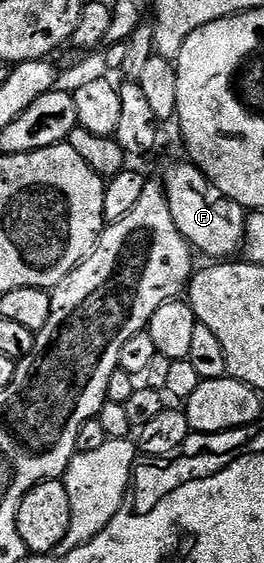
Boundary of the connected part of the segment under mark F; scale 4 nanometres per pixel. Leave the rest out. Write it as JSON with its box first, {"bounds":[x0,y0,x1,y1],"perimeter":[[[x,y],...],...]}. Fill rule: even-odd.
{"bounds":[165,161,248,261],"perimeter":[[[190,161],[175,163],[168,169],[165,190],[171,201],[177,229],[181,229],[187,242],[200,256],[212,255],[210,258],[215,261],[234,256],[231,254],[237,251],[237,244],[247,230],[248,212],[242,205],[232,199],[224,199],[217,185],[213,185],[204,171]]]}

